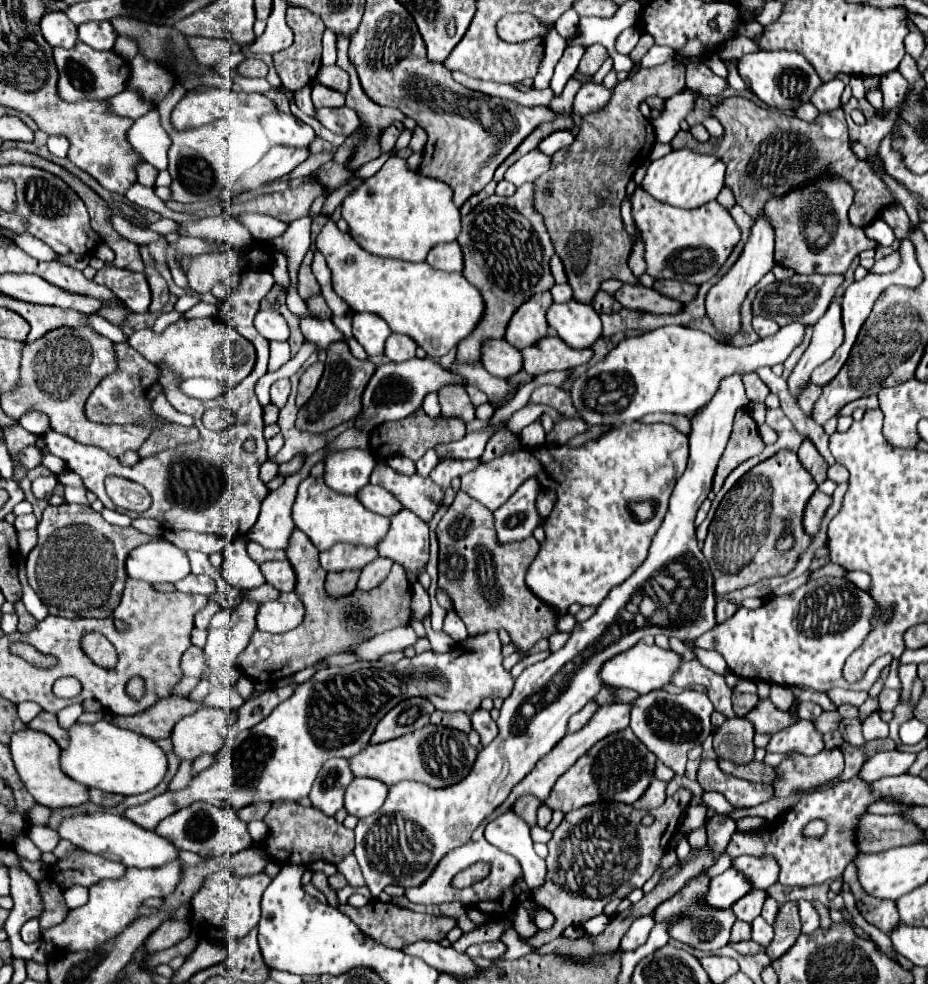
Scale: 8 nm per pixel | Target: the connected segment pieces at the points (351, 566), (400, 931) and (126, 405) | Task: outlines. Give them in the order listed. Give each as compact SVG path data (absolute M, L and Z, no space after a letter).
M335 544L333 548L321 552L321 566L327 572L361 570L375 558L377 558L375 548L353 546L353 544Z
M373 900L363 908L353 908L353 906L345 904L345 906L339 906L339 910L343 914L347 914L355 924L359 924L359 928L365 934L369 934L373 940L377 940L377 942L381 942L389 948L395 948L395 950L401 950L403 946L407 946L411 942L417 942L417 940L439 942L447 936L447 932L451 928L457 926L455 918L435 916L435 914L419 914L419 912L413 912L413 910L407 910L407 908L399 908L397 904L391 904L391 902L383 904L379 900Z
M127 342L115 344L113 350L119 360L117 370L107 378L103 378L101 384L93 390L93 394L85 404L85 414L93 422L101 424L135 424L135 422L141 424L151 414L149 402L145 400L145 390L157 380L157 366L139 356L137 350L133 350Z

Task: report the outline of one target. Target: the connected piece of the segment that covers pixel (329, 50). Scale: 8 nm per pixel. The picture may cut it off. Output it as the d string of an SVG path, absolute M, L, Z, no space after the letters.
M325 28L323 32L323 64L325 66L331 66L335 64L335 32Z

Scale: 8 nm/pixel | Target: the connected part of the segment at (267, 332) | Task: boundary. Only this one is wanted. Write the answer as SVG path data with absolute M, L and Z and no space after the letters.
M277 310L257 312L255 328L267 340L287 340L289 338L289 326L287 326L285 318Z

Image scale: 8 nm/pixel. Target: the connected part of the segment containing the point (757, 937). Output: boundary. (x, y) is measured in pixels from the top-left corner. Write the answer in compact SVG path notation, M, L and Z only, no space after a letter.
M757 916L757 920L751 922L751 938L755 942L759 942L763 948L767 948L773 940L773 928L769 924L765 924L765 920L761 920L761 916Z

